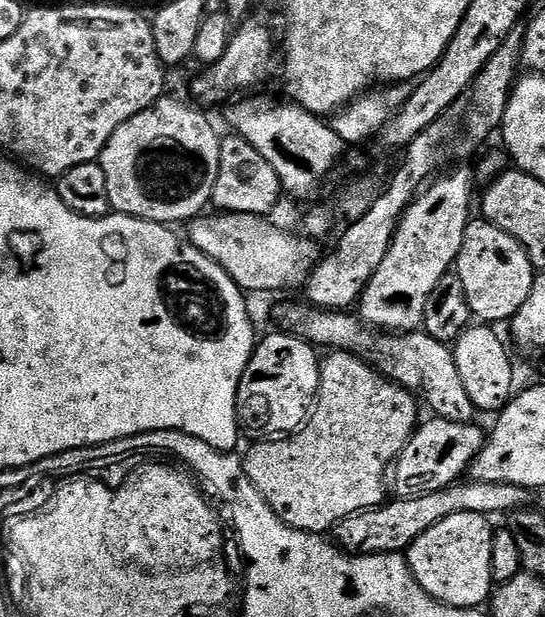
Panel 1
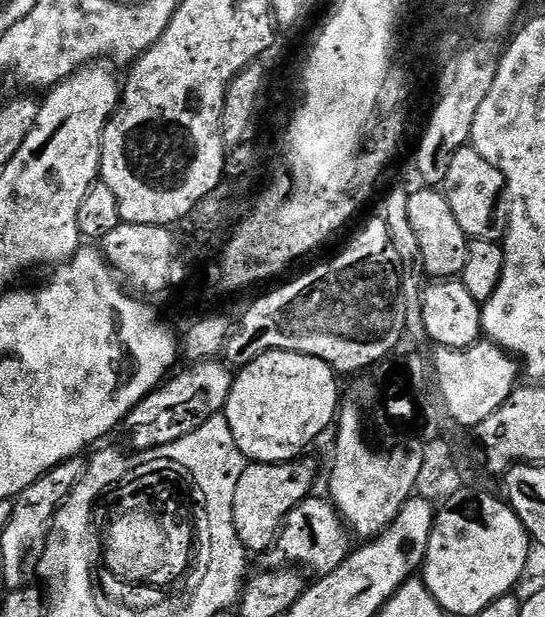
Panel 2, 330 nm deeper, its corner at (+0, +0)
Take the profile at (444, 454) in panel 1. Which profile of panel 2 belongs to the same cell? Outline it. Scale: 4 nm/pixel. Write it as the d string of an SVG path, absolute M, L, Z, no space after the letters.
M319 494L307 496L301 504L294 506L294 510L290 510L290 514L284 520L284 527L280 529L280 535L276 538L275 545L266 553L269 565L299 566L309 573L312 571L313 577L319 578L338 570L338 566L346 562L350 551L348 526L340 517L340 511L336 509L331 499L321 496Z

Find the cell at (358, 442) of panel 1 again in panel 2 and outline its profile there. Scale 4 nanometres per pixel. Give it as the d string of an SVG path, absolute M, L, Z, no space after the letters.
M304 458L290 460L286 464L257 464L245 463L242 478L238 478L238 490L234 490L234 530L238 530L238 538L242 542L245 553L267 553L276 543L280 529L284 527L284 520L307 496L313 495L312 483L316 480L316 472L304 461Z

